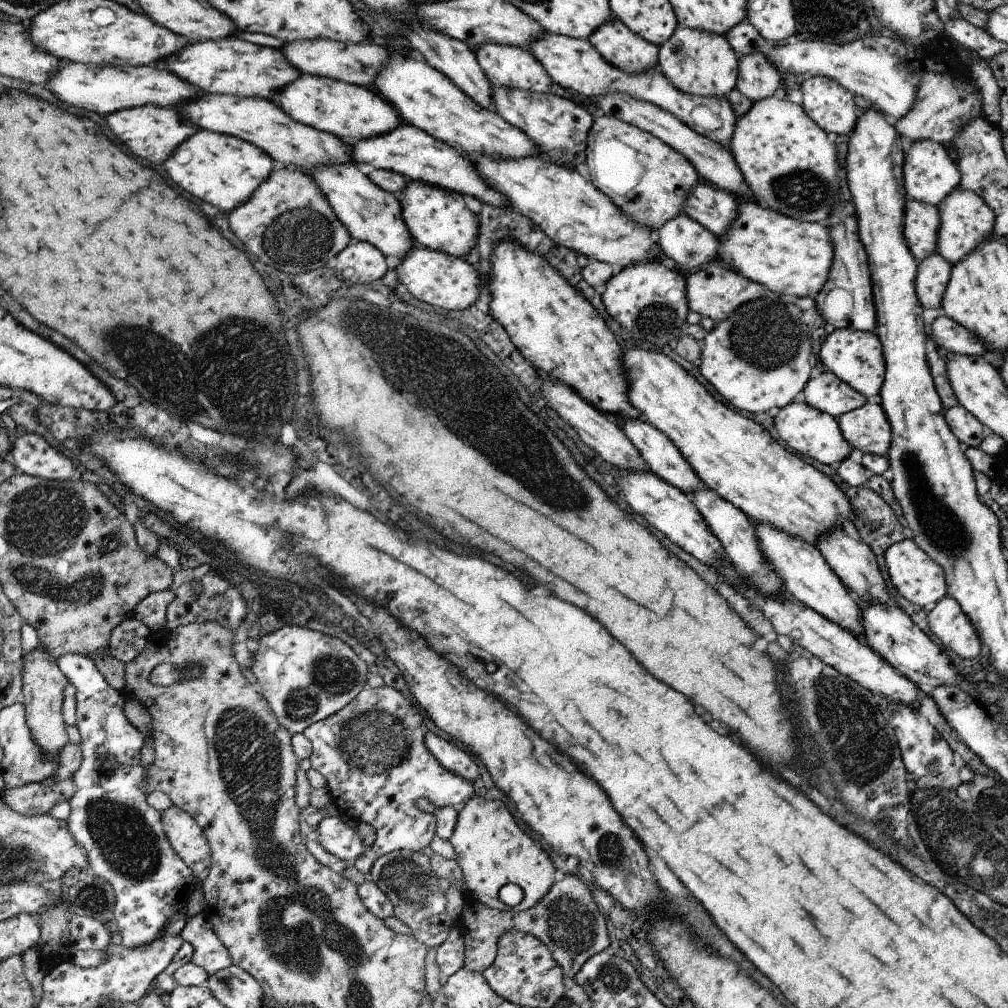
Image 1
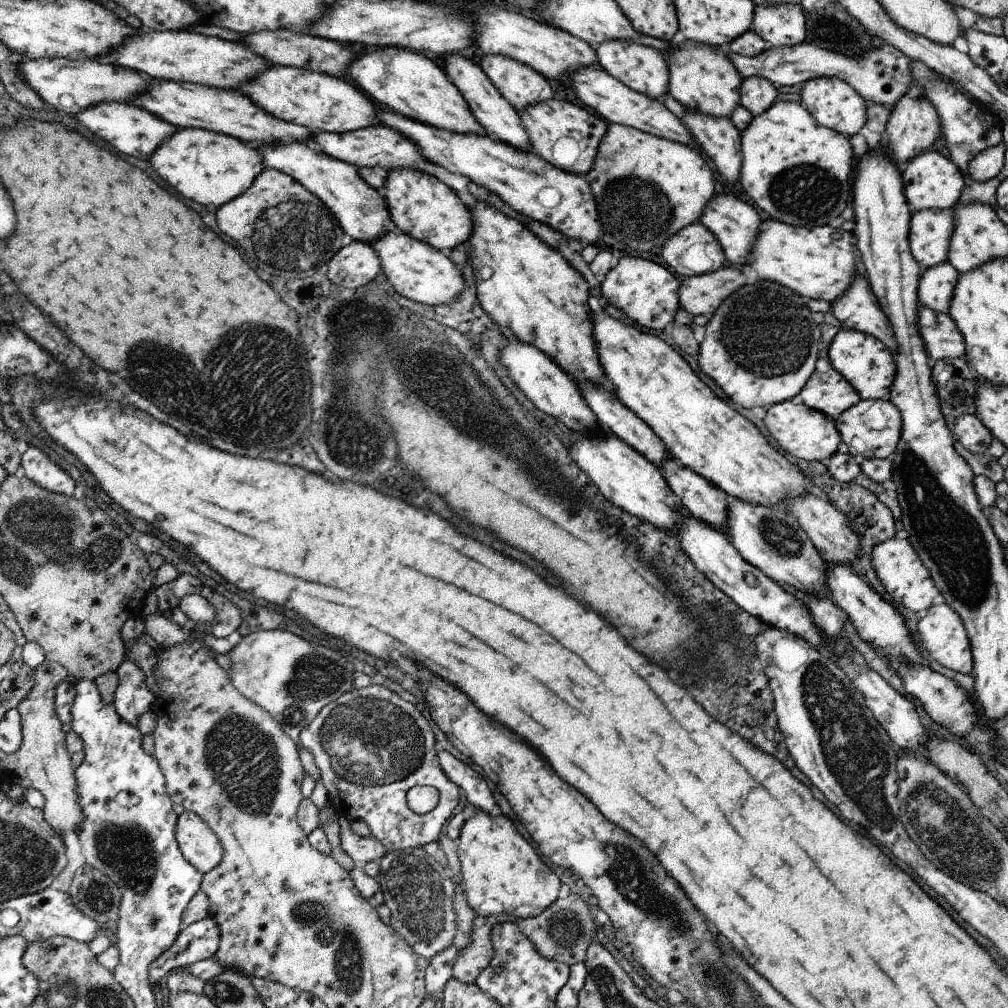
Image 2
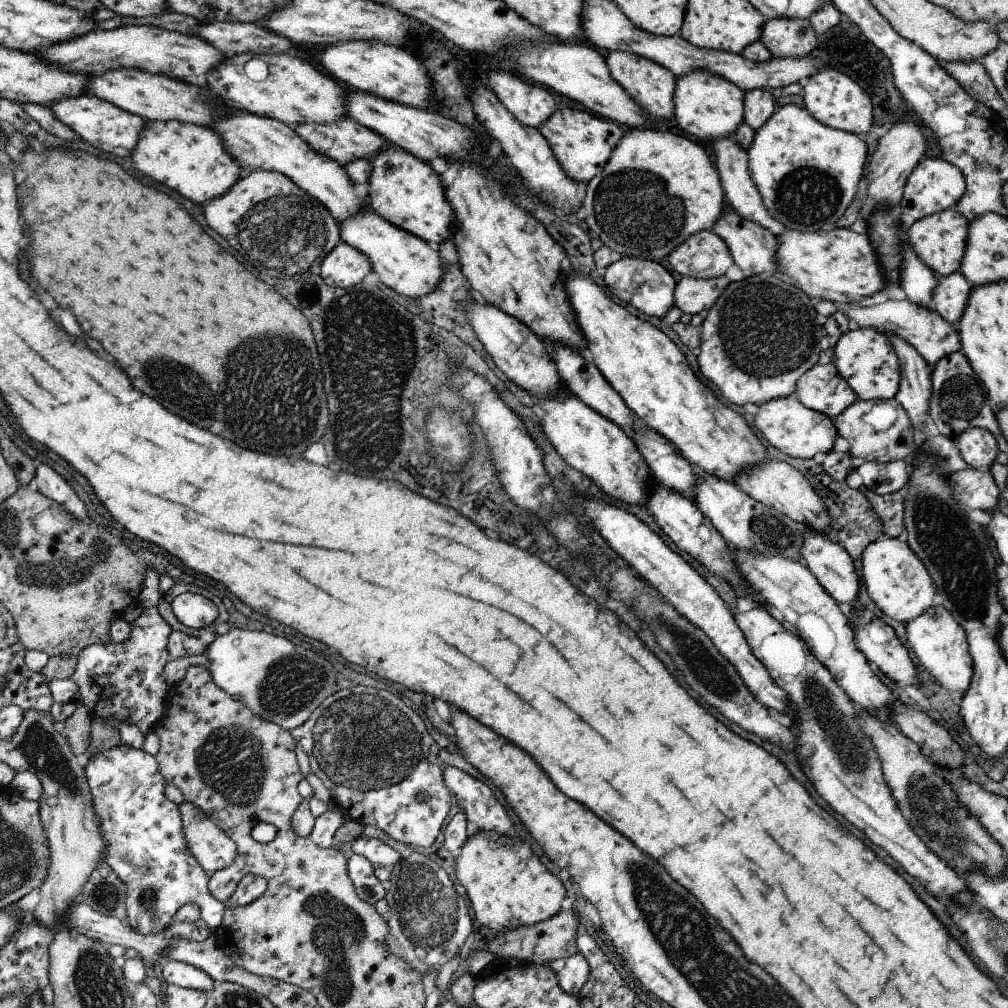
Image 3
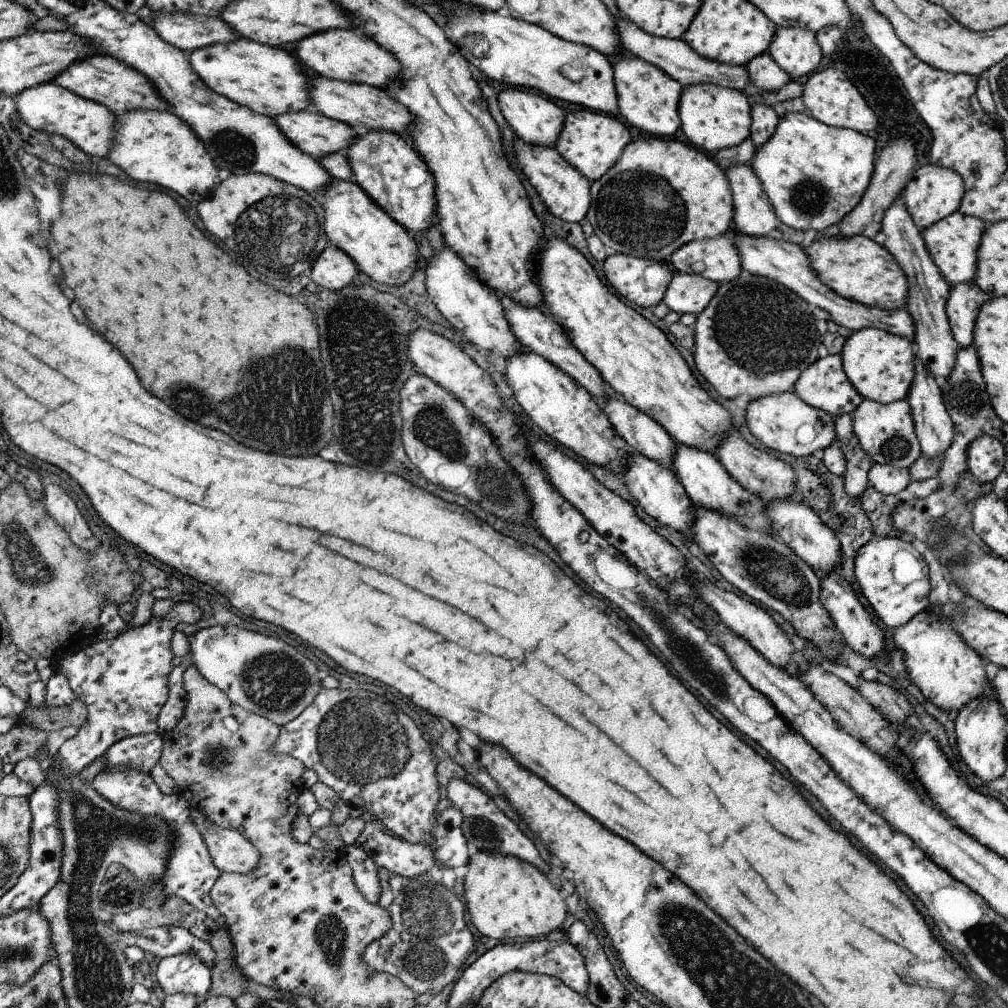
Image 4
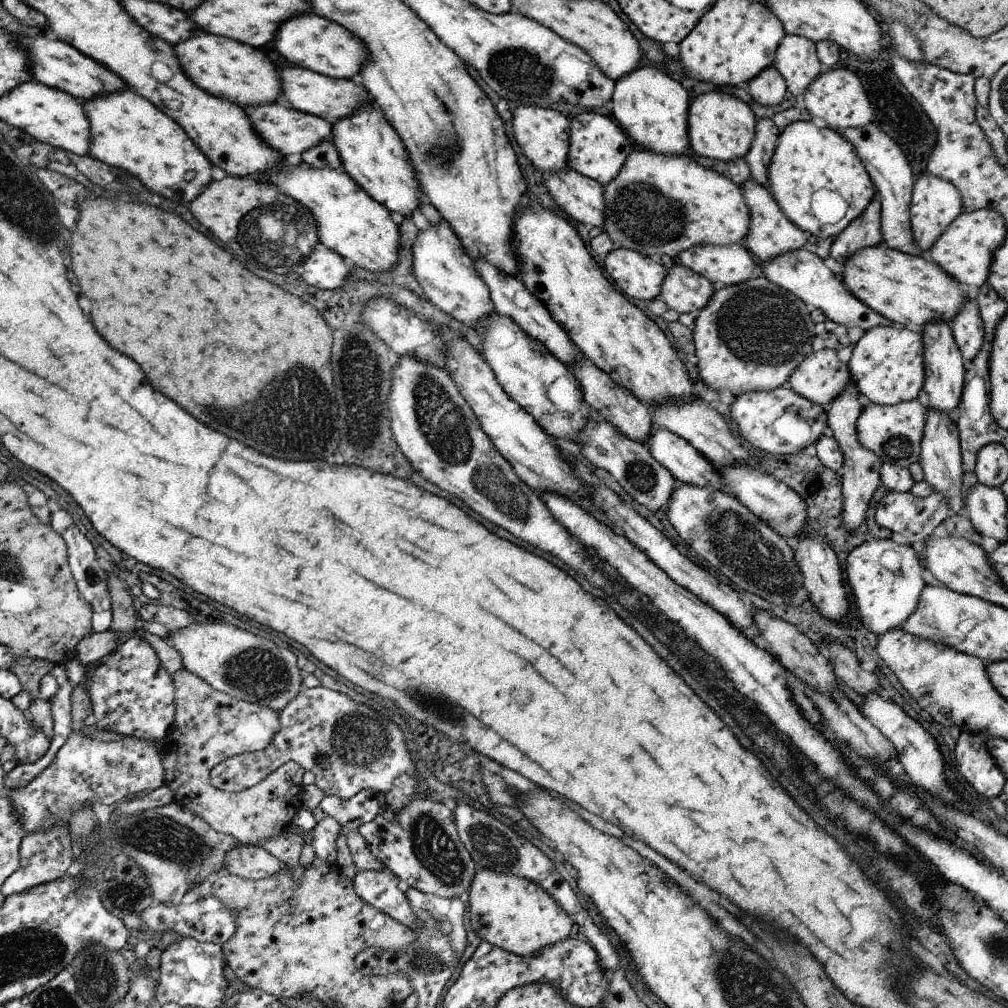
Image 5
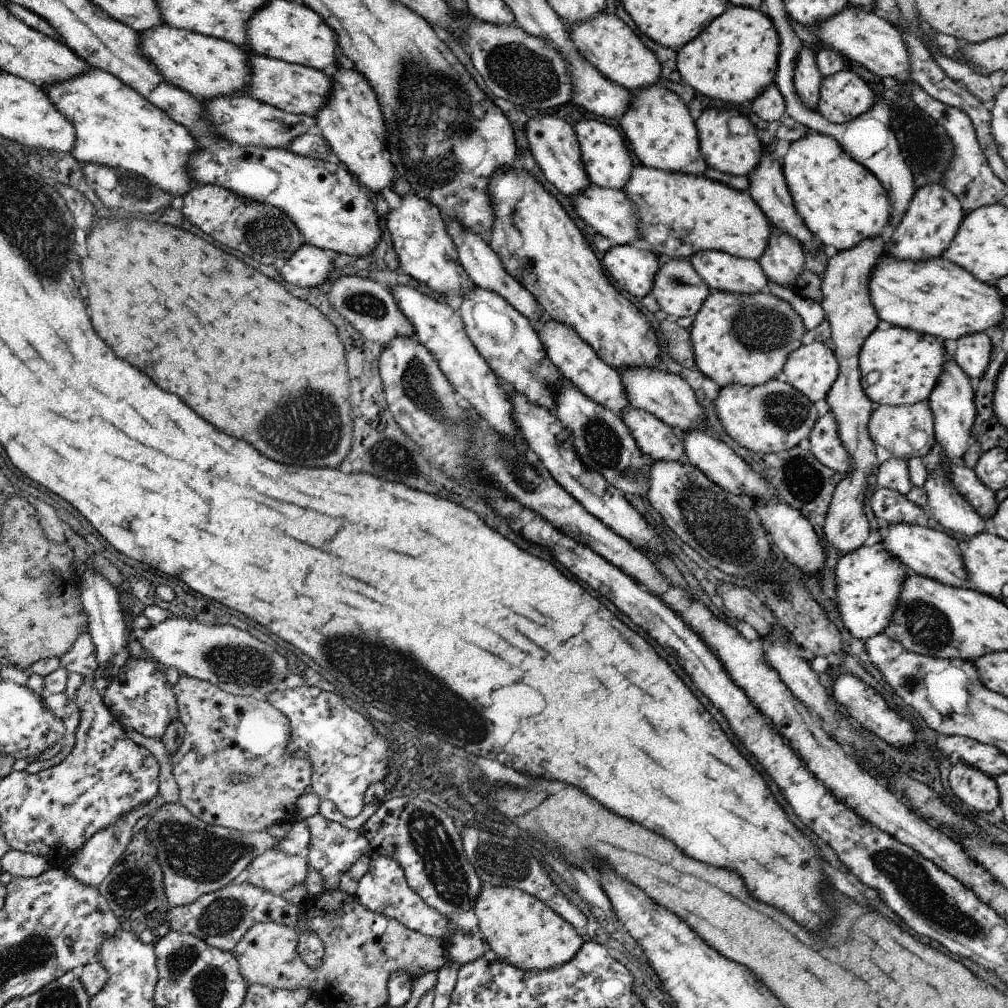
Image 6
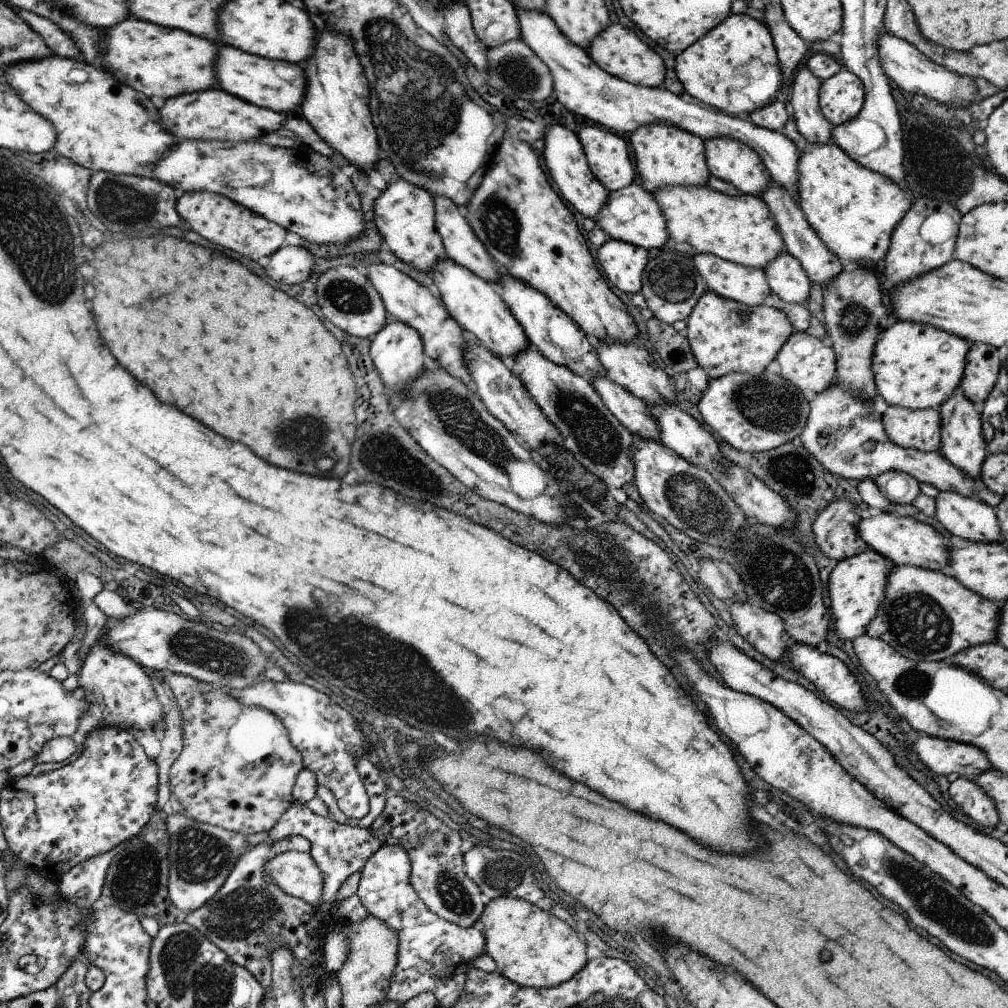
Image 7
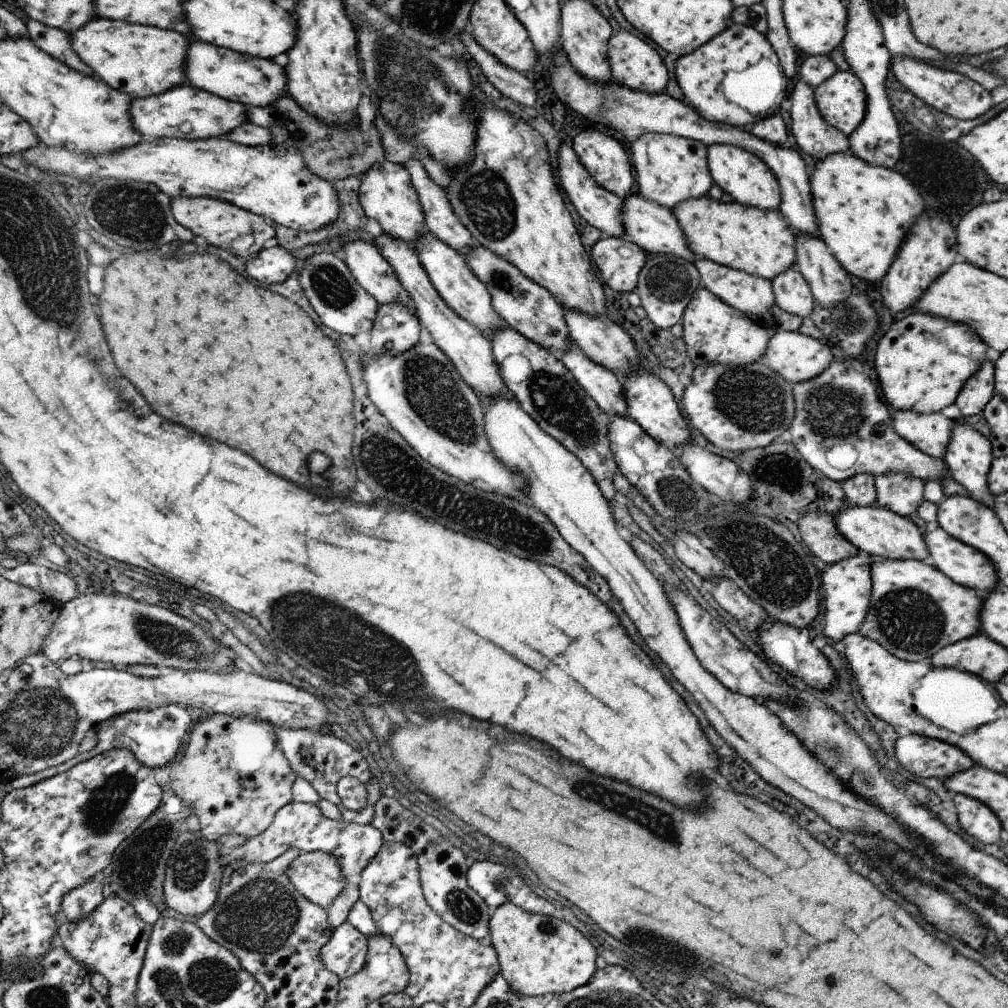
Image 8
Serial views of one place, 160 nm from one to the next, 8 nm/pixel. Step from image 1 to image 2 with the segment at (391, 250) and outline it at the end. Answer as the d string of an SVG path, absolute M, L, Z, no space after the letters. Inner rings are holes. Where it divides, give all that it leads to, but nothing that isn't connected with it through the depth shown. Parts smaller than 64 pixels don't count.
M274 142L262 146L258 144L256 148L265 160L265 169L280 170L292 175L333 212L334 218L341 224L342 231L354 241L370 243L389 232L386 220L390 219L390 212L382 191L369 187L361 178L360 169L355 165L310 150L305 142Z

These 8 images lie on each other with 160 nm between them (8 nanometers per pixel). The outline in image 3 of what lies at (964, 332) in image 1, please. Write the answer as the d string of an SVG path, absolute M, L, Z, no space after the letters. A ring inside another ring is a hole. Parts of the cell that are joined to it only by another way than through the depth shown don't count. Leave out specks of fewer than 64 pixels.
M908 299L901 301L887 300L884 303L867 308L856 308L846 313L846 316L856 320L860 327L875 328L880 333L888 332L897 334L908 341L928 365L936 364L946 355L961 351L961 338L952 323L943 319L932 308L910 302Z

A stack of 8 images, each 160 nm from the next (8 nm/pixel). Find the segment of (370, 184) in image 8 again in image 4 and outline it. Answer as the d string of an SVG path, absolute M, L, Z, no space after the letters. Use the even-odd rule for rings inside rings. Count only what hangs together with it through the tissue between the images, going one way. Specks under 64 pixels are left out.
M445 246L445 249L440 252L440 254L436 254L431 259L431 261L428 263L427 270L426 270L426 280L425 285L428 291L428 294L430 298L432 298L432 302L434 302L434 306L442 312L442 316L456 328L456 330L460 330L464 336L469 340L470 343L473 343L476 347L481 349L482 351L488 350L488 352L494 352L496 356L500 356L500 358L510 359L511 356L518 355L519 353L522 353L523 350L526 350L526 348L523 346L523 344L517 340L515 337L515 334L512 332L512 329L510 328L510 323L506 320L506 308L505 304L503 303L503 298L500 297L498 294L496 294L494 289L491 289L486 283L483 283L479 276L475 273L475 270L472 270L452 249L450 249L448 246Z

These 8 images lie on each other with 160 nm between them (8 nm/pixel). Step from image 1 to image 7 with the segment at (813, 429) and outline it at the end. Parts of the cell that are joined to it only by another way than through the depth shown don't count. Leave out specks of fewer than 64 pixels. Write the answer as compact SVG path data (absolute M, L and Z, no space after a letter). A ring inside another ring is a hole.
M768 371L759 376L728 372L721 378L709 378L707 388L700 394L698 410L704 425L710 426L720 440L743 453L763 452L800 437L808 421L809 402L809 396L781 375Z

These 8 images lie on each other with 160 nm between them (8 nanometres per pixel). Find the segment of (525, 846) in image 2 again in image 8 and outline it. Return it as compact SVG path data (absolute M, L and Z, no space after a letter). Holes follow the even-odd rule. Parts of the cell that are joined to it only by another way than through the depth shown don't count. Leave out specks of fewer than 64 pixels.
M502 904L496 908L489 923L492 946L497 953L499 974L508 982L514 993L527 996L546 996L568 994L584 986L593 978L597 970L597 954L590 940L576 930L572 924L556 915L530 914L516 904Z

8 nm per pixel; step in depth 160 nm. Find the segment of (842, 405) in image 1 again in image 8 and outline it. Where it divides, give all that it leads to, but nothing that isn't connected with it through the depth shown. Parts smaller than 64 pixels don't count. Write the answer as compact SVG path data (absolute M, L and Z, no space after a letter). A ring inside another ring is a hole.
M776 332L766 346L764 358L770 369L792 384L816 378L834 360L831 350L800 332Z

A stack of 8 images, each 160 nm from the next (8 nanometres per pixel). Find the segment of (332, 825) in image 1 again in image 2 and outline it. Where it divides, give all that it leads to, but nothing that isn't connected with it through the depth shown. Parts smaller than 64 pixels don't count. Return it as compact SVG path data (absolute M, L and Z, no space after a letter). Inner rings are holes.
M340 817L338 820L340 825L340 846L355 865L365 866L374 861L385 861L384 857L388 852L382 842L378 842L376 838L361 838L354 834L350 828L350 821L346 821Z

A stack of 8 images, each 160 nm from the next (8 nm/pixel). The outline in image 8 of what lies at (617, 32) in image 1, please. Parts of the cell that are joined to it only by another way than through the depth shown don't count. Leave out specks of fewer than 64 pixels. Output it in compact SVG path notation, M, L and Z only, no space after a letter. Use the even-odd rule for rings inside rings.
M645 133L629 144L631 166L636 173L635 191L646 201L674 210L680 202L709 195L714 180L707 164L707 147L702 143L664 133Z

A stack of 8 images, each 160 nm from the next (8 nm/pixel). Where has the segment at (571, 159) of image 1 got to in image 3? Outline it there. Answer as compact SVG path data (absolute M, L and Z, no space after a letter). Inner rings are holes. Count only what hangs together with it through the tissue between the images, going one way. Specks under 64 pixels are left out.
M574 108L556 109L538 130L544 135L562 170L576 182L591 181L607 165L613 150L625 132L624 126L611 119Z

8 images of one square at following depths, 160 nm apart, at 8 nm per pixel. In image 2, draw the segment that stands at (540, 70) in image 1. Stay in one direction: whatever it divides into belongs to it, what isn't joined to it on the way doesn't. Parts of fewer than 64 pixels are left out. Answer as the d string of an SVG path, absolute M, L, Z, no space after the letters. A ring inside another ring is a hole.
M488 54L481 63L492 85L517 112L553 98L550 83L542 74L510 56Z

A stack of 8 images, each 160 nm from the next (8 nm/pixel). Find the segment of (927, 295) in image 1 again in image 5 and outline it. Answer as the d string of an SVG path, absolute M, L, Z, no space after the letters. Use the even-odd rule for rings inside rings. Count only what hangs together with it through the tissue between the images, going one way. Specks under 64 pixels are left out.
M966 300L950 326L963 361L972 362L974 356L980 352L985 336L977 300Z

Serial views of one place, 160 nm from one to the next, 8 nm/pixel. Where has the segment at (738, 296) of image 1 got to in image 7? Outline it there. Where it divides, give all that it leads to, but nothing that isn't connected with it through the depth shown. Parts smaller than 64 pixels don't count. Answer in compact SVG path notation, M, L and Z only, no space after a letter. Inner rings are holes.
M662 248L656 258L649 260L642 274L642 296L646 299L654 318L666 325L672 325L676 321L687 321L698 298L707 291L707 285L695 269L693 258L667 248Z

